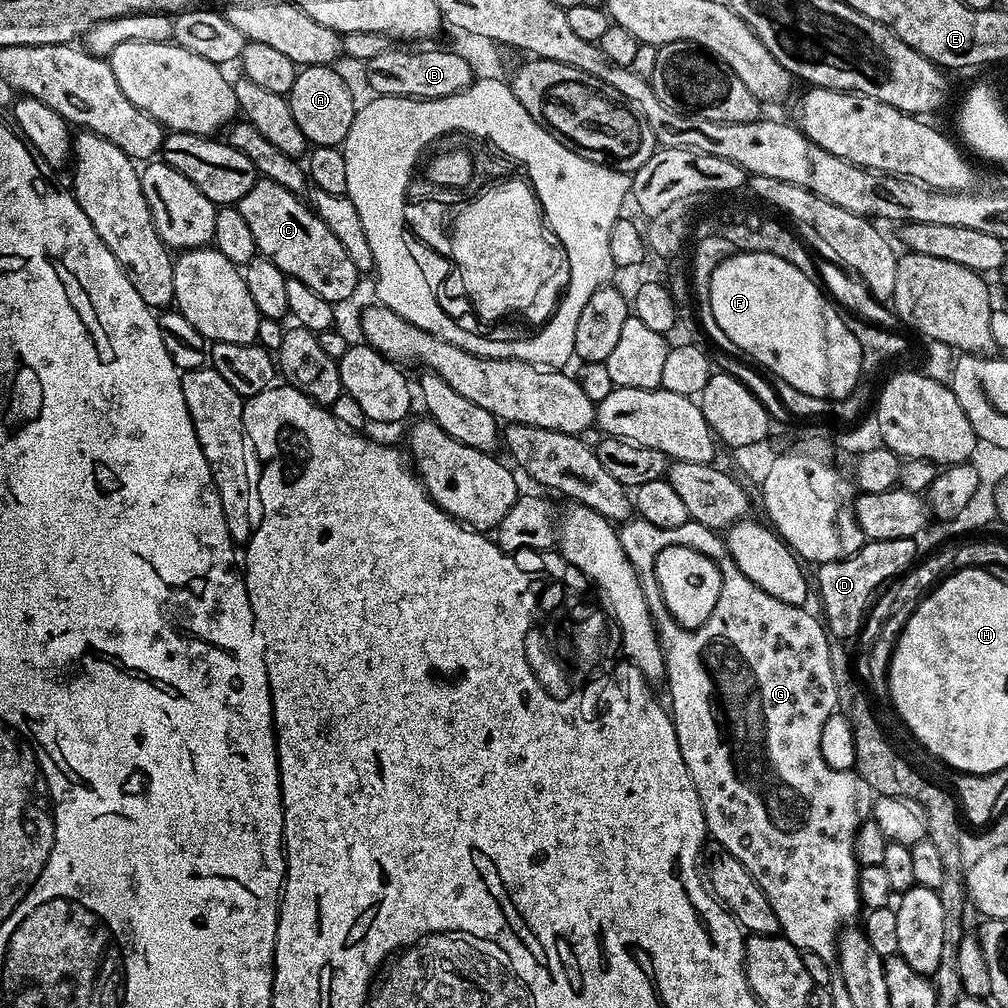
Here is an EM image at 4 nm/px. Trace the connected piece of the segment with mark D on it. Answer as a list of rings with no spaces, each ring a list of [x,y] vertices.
[[[890,538],[889,540],[870,540],[865,542],[852,556],[845,560],[835,560],[819,565],[815,569],[814,588],[820,591],[820,604],[824,607],[823,623],[831,635],[841,640],[851,641],[851,636],[860,632],[864,615],[876,596],[876,591],[887,580],[895,581],[917,563],[915,539]]]

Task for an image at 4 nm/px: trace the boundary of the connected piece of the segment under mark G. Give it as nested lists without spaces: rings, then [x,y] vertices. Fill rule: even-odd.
[[[639,518],[625,520],[619,525],[620,541],[622,550],[626,550],[626,558],[634,566],[638,578],[642,582],[642,590],[646,594],[646,604],[650,606],[652,622],[656,626],[656,632],[660,636],[660,645],[664,647],[664,676],[668,680],[668,696],[672,699],[670,703],[670,715],[672,725],[678,738],[678,746],[682,750],[682,758],[686,762],[686,770],[698,790],[698,798],[702,802],[704,820],[708,823],[708,836],[716,839],[720,843],[719,847],[728,852],[754,878],[754,882],[766,894],[774,914],[778,914],[780,932],[785,940],[799,946],[804,952],[818,954],[818,958],[829,962],[835,961],[838,956],[838,943],[836,939],[840,936],[840,931],[847,924],[857,923],[862,912],[862,901],[860,898],[860,868],[856,859],[856,833],[860,830],[860,825],[869,819],[872,814],[874,803],[874,788],[868,784],[859,772],[843,772],[834,770],[826,766],[826,758],[822,758],[820,743],[822,742],[822,726],[826,718],[830,718],[832,713],[837,711],[836,683],[834,682],[834,670],[830,666],[830,646],[828,645],[829,633],[825,625],[819,619],[816,620],[807,611],[807,607],[798,604],[787,604],[778,602],[766,590],[754,586],[742,570],[732,560],[728,553],[728,546],[725,537],[717,529],[702,526],[696,520],[689,518],[682,522],[682,526],[654,526],[654,522],[646,522]],[[666,546],[686,546],[706,554],[706,558],[715,560],[718,570],[722,574],[722,590],[718,594],[718,606],[714,606],[714,614],[702,626],[697,628],[684,628],[673,616],[668,613],[668,608],[662,598],[662,590],[658,586],[656,577],[656,559]]]

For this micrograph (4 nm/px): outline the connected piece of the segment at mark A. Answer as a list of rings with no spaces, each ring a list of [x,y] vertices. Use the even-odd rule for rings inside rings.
[[[309,64],[301,67],[294,78],[294,86],[287,92],[290,114],[302,129],[309,145],[337,147],[343,145],[346,134],[358,111],[358,100],[352,97],[348,84],[336,73],[335,67],[326,64]]]

